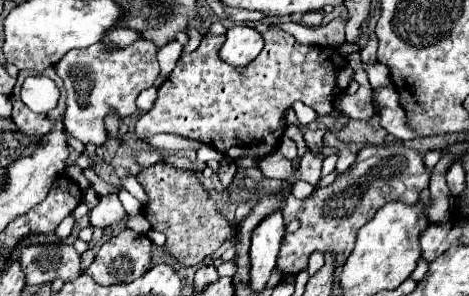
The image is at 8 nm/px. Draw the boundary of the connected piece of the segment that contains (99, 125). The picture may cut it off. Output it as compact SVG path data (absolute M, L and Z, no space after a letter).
M145 38L117 50L109 50L105 44L93 44L89 48L67 52L55 64L55 72L67 90L67 134L83 144L91 142L95 146L103 146L109 138L105 132L105 116L115 114L121 120L131 116L137 110L135 100L139 92L153 86L155 78L159 76L157 46Z

